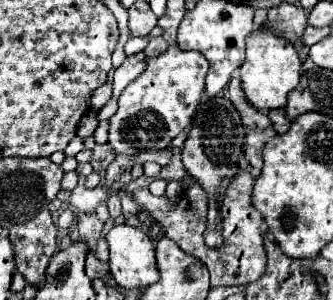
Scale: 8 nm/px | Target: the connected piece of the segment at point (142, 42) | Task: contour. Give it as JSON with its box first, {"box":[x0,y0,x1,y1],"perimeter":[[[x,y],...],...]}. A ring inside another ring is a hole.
{"box":[124,36,150,56],"perimeter":[[[146,36],[146,38],[130,38],[130,40],[126,42],[126,46],[124,46],[126,56],[130,56],[130,54],[134,54],[134,52],[142,52],[142,50],[148,46],[148,42],[150,42],[150,36]]]}

